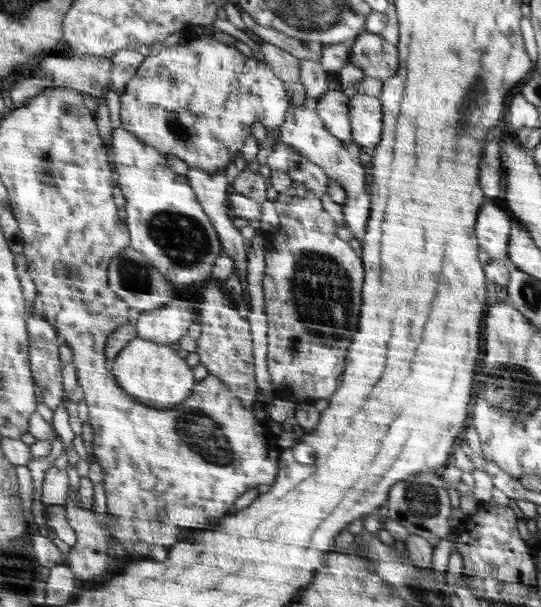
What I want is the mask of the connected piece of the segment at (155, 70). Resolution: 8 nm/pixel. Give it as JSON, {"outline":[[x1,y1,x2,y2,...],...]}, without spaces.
{"outline":[[214,34,202,37,201,39,187,40,181,45,165,46,156,56,146,56,137,70,137,74,129,80,126,88,124,88,124,92,119,96,119,100,122,128,135,133,144,144,159,149,165,155,174,154,185,161,189,167,201,168,211,173,226,170,228,166,235,162,235,159,241,156,240,152,244,152,244,144,248,144,248,136,252,136,252,128,256,128,256,124,263,124,266,129,266,136,268,138,276,138,278,142,279,128,285,121,288,109,290,108,290,102,288,101,283,81,275,74,272,74,272,69,267,63,260,61,256,64,254,56,245,56,240,50,236,50,234,43,225,44,224,40,216,40]]}

